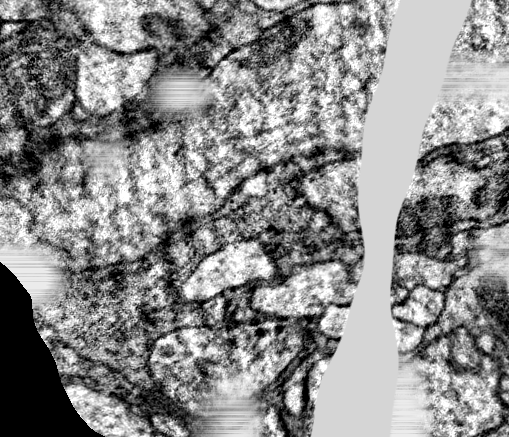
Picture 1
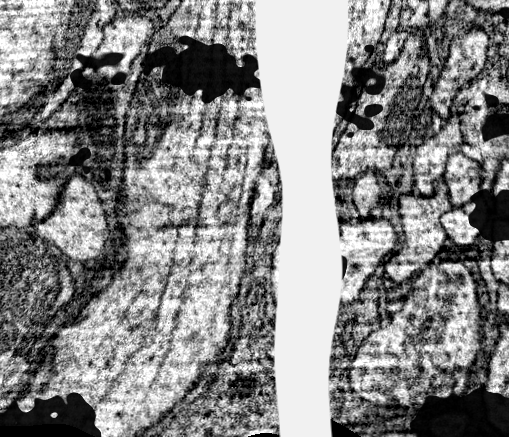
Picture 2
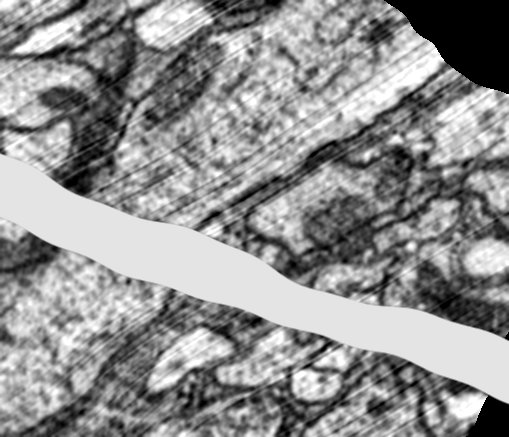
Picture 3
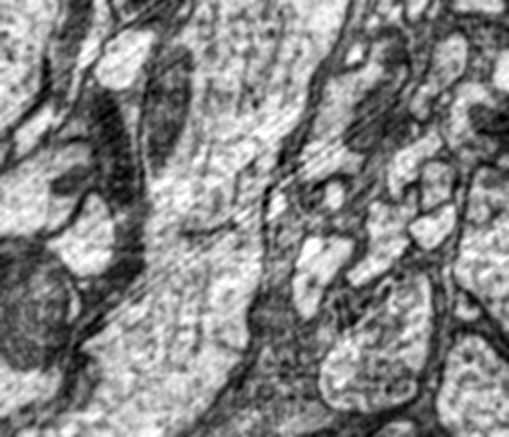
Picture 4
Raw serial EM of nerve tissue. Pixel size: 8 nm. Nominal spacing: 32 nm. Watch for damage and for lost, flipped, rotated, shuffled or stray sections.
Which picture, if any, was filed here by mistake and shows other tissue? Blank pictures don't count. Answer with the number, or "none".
none

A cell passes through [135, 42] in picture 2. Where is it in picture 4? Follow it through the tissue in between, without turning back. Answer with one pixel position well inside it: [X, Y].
[124, 54]

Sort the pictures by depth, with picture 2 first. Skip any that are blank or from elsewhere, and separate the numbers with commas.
2, 4, 3, 1

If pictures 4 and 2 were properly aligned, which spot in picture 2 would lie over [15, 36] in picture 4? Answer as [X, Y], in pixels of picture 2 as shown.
[23, 21]

